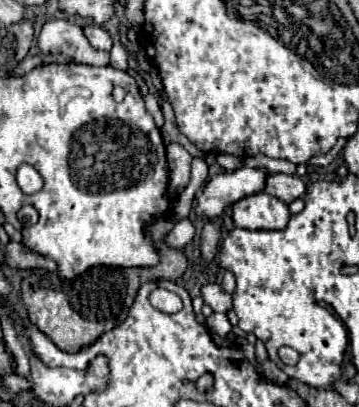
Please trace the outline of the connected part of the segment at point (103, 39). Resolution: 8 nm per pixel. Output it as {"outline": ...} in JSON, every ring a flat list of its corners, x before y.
{"outline":[[87,23,87,25,83,25,83,33,87,35,89,43,95,49,105,49,105,51,111,49,111,37,109,37,109,33,103,27,93,25,93,23]]}

